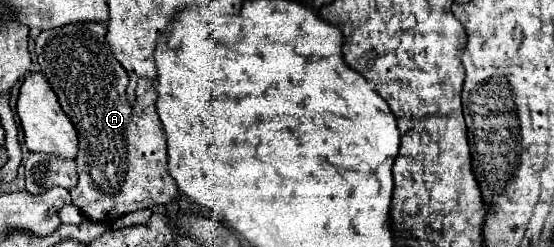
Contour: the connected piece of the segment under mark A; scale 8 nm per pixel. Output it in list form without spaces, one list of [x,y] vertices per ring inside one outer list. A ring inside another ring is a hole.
[[[75,22],[69,26],[59,26],[53,30],[45,30],[37,36],[35,52],[41,70],[49,80],[49,86],[57,94],[61,108],[71,118],[79,134],[79,156],[75,160],[79,184],[71,190],[73,204],[83,212],[87,220],[113,224],[117,218],[129,212],[151,208],[157,204],[169,204],[177,196],[177,184],[167,174],[167,148],[155,106],[155,86],[149,78],[143,78],[137,86],[135,104],[127,102],[125,88],[129,76],[125,68],[115,60],[105,40],[105,34],[105,22]]]

